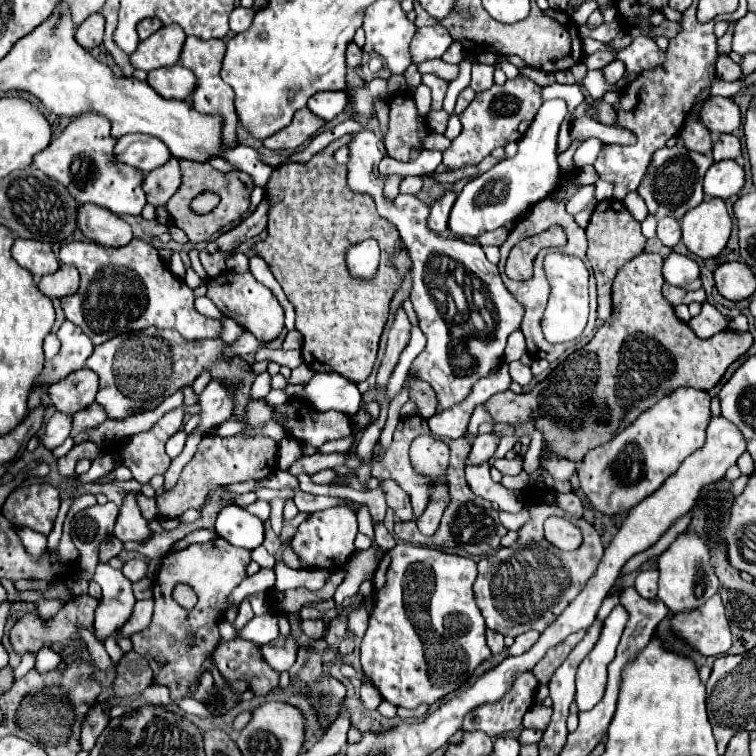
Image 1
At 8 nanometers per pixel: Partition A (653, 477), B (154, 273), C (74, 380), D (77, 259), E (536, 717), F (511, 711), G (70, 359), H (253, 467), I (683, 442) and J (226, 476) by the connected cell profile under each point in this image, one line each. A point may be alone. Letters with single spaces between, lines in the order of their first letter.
A I
B D
C
E
F
G
H J

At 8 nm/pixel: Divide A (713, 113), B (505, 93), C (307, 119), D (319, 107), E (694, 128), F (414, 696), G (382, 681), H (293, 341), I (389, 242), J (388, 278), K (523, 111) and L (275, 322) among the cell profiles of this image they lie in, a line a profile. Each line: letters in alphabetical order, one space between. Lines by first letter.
A
B K
C
D
E
F G
H
I J
L

